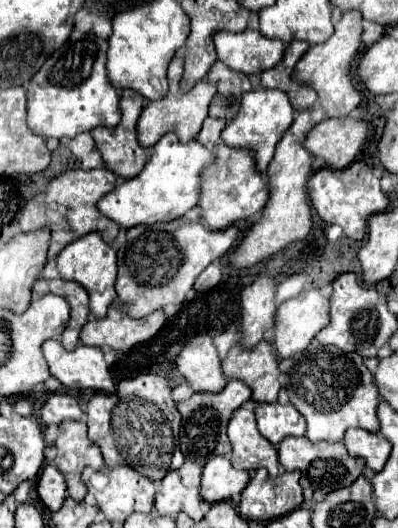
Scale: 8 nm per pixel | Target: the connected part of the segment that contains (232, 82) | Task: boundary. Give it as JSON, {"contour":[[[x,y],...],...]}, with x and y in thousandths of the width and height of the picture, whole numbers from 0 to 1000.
{"contour":[[[540,116],[530,134],[520,138],[520,150],[545,165],[545,180],[530,191],[525,218],[570,225],[570,229],[585,225],[601,210],[606,176],[631,169],[621,142],[565,127],[565,119],[555,119],[555,116]]]}

